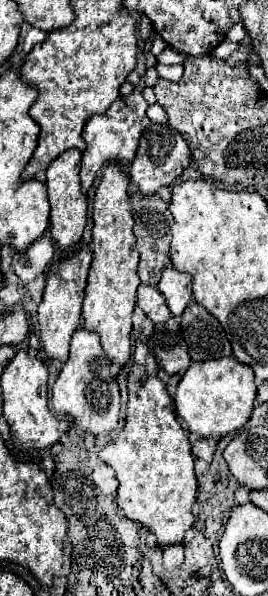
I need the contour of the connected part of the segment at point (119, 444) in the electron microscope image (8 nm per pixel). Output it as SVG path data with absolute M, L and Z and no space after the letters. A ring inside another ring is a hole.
M135 340L133 362L131 362L131 370L127 376L127 390L129 390L129 402L127 402L125 426L117 434L117 438L113 440L113 450L117 452L117 464L111 466L117 474L117 480L119 480L119 488L117 488L119 508L127 518L149 528L157 536L159 546L181 544L183 534L193 526L191 506L195 502L195 490L197 490L197 478L193 472L191 442L175 416L173 398L169 396L165 384L159 378L159 364L141 340Z

